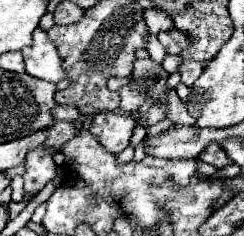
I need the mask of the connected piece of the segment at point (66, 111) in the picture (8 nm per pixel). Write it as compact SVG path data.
M55 105L55 121L75 121L79 119L81 113L77 113L77 109L73 109L73 105Z

